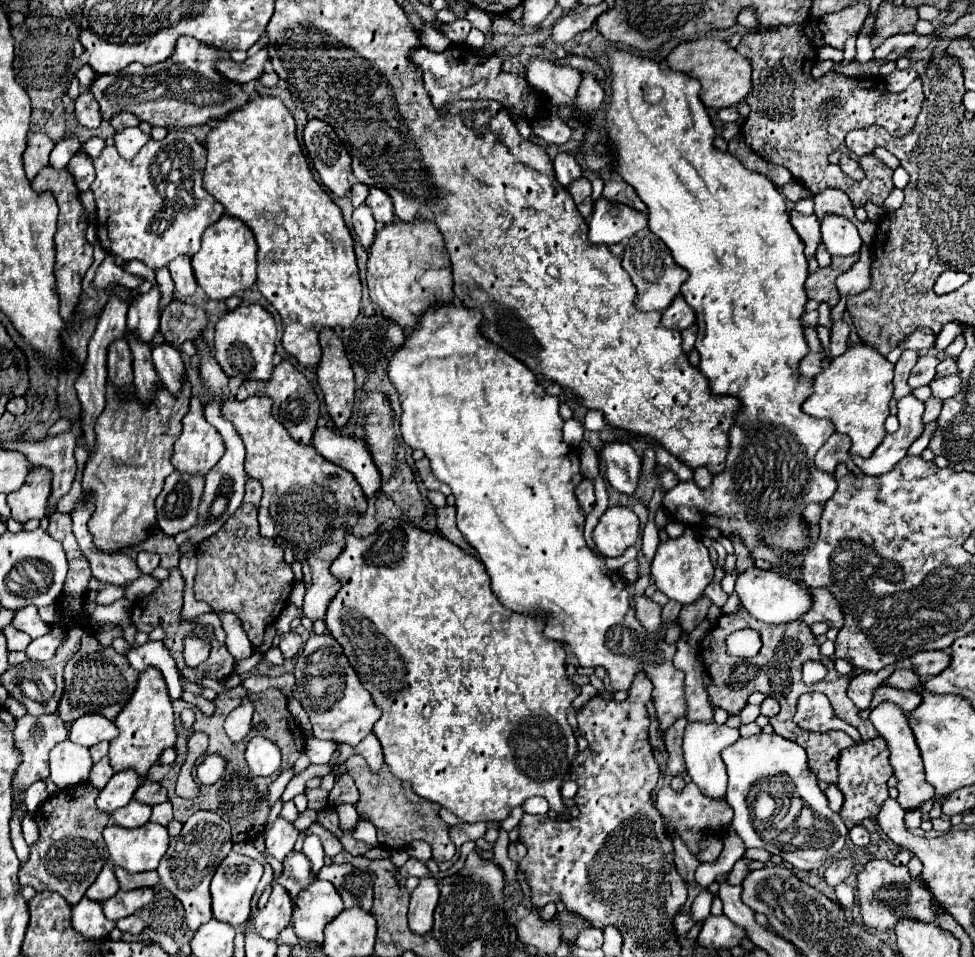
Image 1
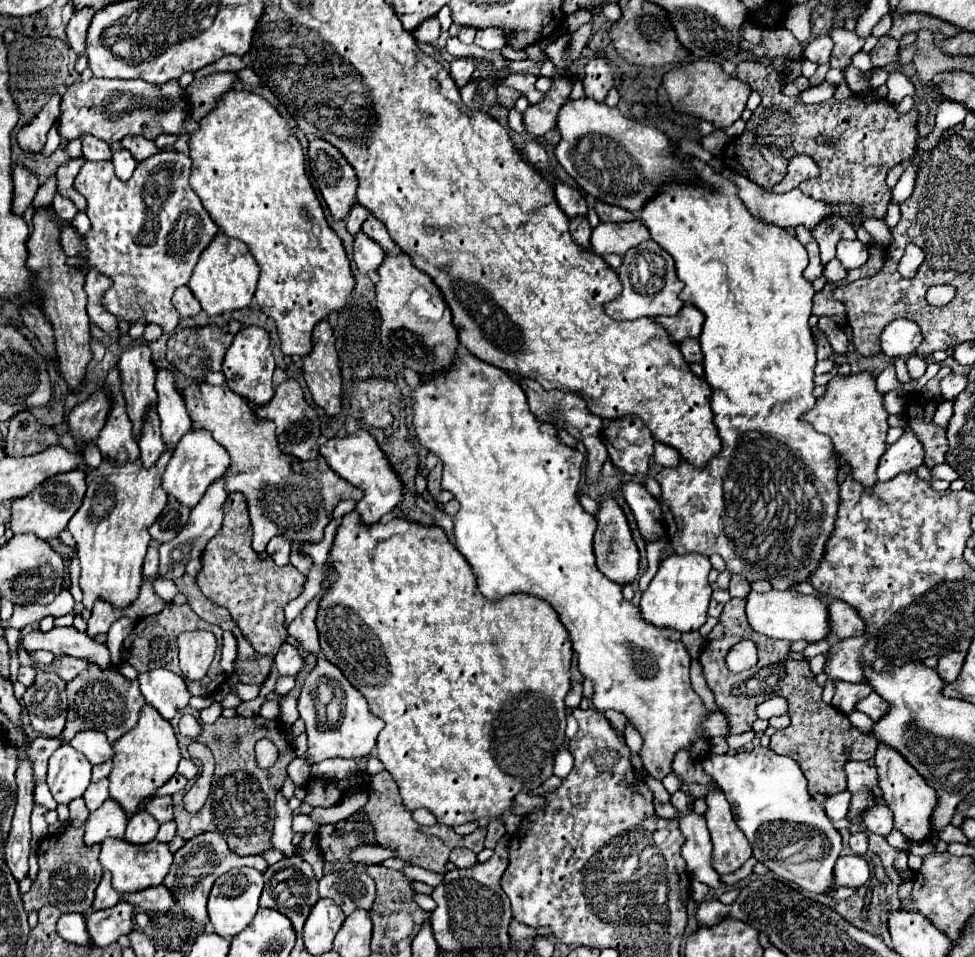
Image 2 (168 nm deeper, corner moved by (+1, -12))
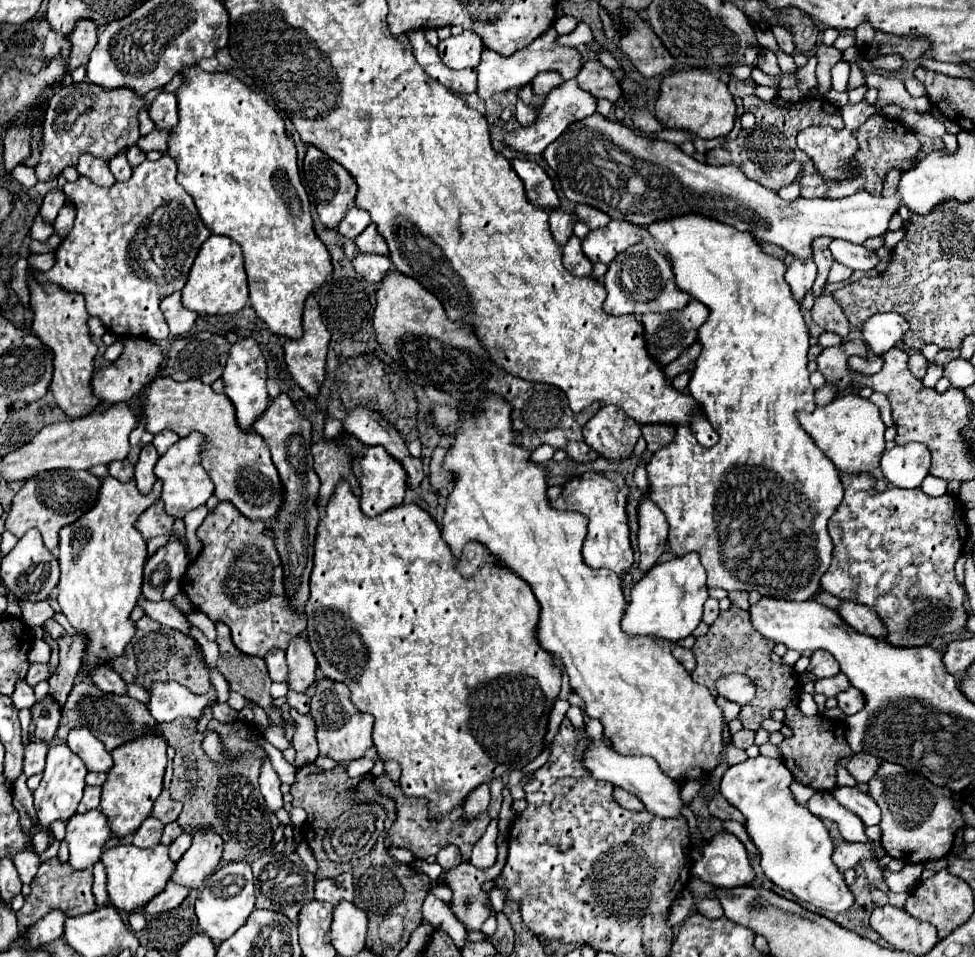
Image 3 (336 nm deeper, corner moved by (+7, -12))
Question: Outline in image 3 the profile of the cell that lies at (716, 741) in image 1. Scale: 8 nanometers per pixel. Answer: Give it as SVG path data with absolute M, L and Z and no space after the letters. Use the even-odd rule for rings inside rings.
M718 832L702 846L702 860L694 862L692 874L724 888L742 886L754 880L746 848L730 832Z

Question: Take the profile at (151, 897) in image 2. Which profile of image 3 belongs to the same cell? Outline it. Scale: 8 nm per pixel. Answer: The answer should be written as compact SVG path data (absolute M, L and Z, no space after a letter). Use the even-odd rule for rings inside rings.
M168 882L168 884L166 884L166 888L164 888L160 894L156 894L156 896L154 896L146 906L144 906L144 912L146 912L146 914L168 912L168 910L172 910L172 908L180 906L180 904L182 904L182 900L184 900L188 894L190 894L190 890L188 890L188 888Z

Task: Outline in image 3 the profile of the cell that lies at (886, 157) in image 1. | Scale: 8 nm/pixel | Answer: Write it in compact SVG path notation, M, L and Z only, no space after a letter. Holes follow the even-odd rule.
M890 170L888 174L886 174L886 178L884 178L884 196L892 196L894 192L896 192L896 186L898 186L898 182L900 182L900 170Z

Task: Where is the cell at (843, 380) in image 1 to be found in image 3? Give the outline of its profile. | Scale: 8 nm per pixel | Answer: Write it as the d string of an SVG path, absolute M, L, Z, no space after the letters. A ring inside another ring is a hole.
M838 394L830 404L816 406L814 412L796 412L800 426L812 436L820 450L834 462L834 466L842 472L868 472L876 478L874 488L884 490L886 478L880 472L880 456L884 452L884 422L880 412L870 400L858 394Z

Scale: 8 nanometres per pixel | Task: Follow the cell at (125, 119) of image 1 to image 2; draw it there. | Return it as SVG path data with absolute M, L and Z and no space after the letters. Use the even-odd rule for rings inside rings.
M126 136L122 140L122 146L126 150L130 150L134 160L138 160L138 162L142 162L142 160L146 160L146 158L150 158L150 156L160 152L160 148L152 140L146 140L142 136Z

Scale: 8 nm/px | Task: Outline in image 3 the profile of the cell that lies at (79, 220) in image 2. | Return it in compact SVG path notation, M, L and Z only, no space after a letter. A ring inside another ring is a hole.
M36 216L30 232L32 232L32 238L34 238L34 240L44 242L44 240L48 240L48 238L52 236L52 232L54 232L54 224L52 224L52 222L46 222L42 216Z

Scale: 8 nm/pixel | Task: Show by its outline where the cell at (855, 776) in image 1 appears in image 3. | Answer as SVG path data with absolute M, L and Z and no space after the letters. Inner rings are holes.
M858 752L858 754L854 754L854 756L850 758L850 762L848 762L846 768L848 768L848 772L850 772L858 782L868 782L868 780L876 774L878 766L880 766L880 762L878 762L872 754Z

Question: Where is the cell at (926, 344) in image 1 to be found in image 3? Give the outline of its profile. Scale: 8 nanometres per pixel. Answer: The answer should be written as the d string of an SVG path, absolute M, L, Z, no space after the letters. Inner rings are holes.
M876 314L866 320L862 328L862 336L870 346L870 350L876 356L882 356L890 348L898 346L908 330L910 324L900 314Z

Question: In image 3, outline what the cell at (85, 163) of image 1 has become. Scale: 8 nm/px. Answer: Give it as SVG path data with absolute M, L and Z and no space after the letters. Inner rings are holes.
M64 204L60 208L60 212L58 212L58 218L56 218L56 224L54 224L54 232L64 238L72 230L72 224L74 224L74 208L72 208L72 204Z

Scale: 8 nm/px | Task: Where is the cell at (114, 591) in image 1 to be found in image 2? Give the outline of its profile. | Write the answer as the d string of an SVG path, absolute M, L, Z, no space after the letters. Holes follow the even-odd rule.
M52 628L50 632L30 632L22 638L22 646L32 650L50 650L52 654L68 654L74 658L86 658L90 664L96 664L100 668L110 668L110 652L104 644L98 644L96 640L90 640L88 634L78 632L72 628Z

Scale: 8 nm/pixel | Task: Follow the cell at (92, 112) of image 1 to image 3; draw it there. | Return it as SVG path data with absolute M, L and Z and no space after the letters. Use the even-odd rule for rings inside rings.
M88 152L80 156L80 160L78 160L78 172L82 176L92 178L100 186L112 186L112 182L114 182L114 176L112 176L112 172L108 168L108 162L100 160L100 158L96 158L96 156L88 154Z

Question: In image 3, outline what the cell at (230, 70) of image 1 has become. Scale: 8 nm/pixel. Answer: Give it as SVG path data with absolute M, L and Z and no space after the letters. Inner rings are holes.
M160 92L150 106L150 118L156 128L172 130L178 124L178 100L174 92Z

